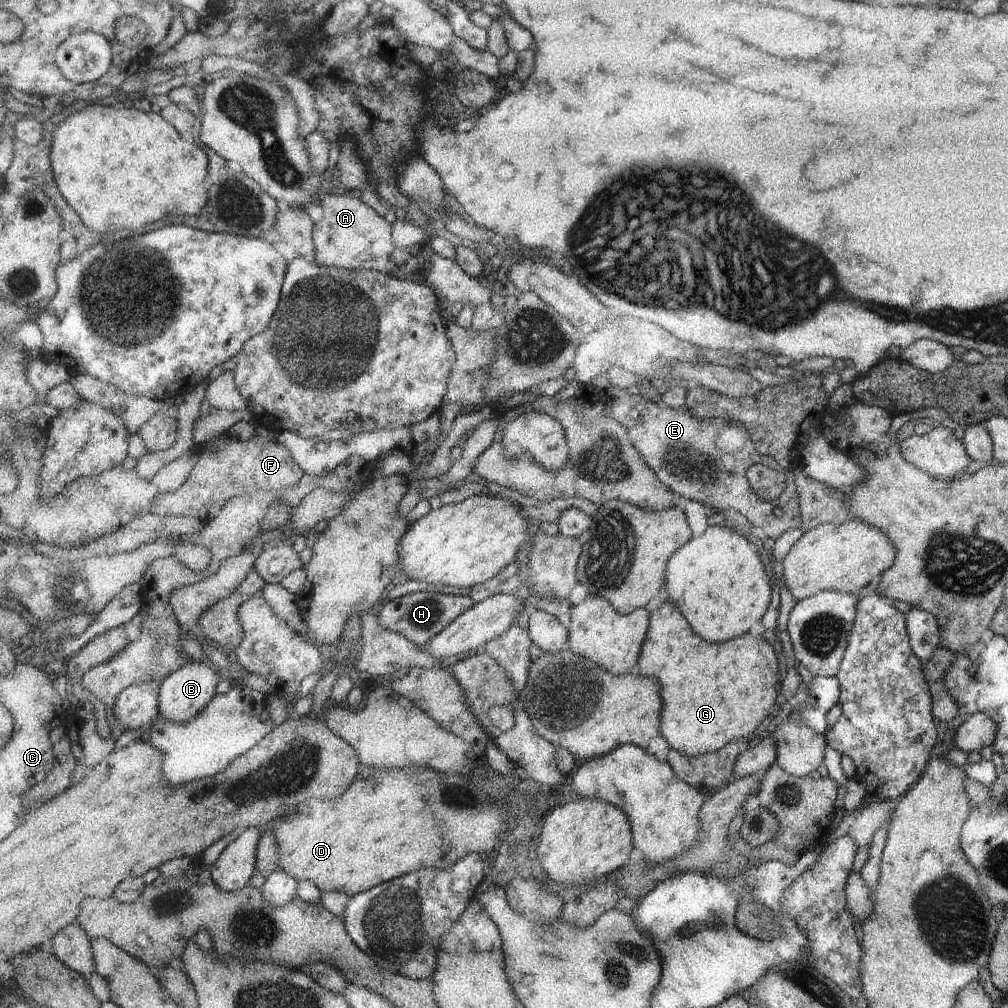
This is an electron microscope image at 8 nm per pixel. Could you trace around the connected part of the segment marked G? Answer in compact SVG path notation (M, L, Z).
M666 599L651 614L651 628L643 646L639 667L640 674L650 678L658 676L664 680L664 684L668 684L664 688L664 736L668 736L672 746L680 748L680 752L686 756L710 754L726 747L732 740L749 738L770 714L769 709L776 699L776 684L779 682L776 650L762 636L754 638L752 634L744 634L724 644L710 644L692 632L688 618L674 602Z

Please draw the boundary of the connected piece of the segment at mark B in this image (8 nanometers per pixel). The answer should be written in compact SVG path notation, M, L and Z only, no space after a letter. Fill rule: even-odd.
M193 660L193 663L190 661L185 668L171 674L162 684L161 716L172 720L174 724L186 724L186 722L196 720L200 713L206 710L206 707L216 698L218 686L224 680L224 676L220 676L214 666L196 660Z

